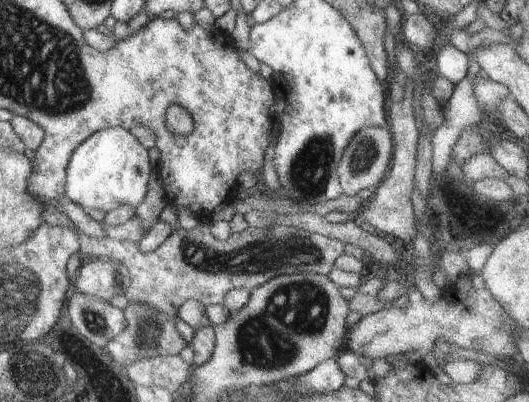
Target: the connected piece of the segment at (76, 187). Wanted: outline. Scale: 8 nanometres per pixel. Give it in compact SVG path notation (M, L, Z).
M109 127L95 132L73 152L69 160L65 176L66 197L86 210L99 208L108 213L125 204L137 210L148 192L151 166L147 151L127 129Z

